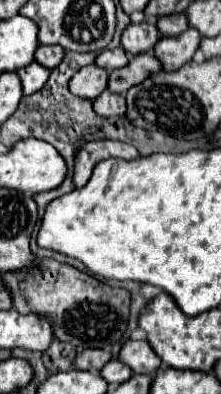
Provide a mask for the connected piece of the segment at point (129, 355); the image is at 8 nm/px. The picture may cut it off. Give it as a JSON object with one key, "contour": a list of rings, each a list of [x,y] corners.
{"contour":[[[128,340],[122,346],[118,360],[128,364],[134,374],[152,374],[162,366],[160,358],[154,358],[154,350],[150,348],[150,344],[138,340]]]}

